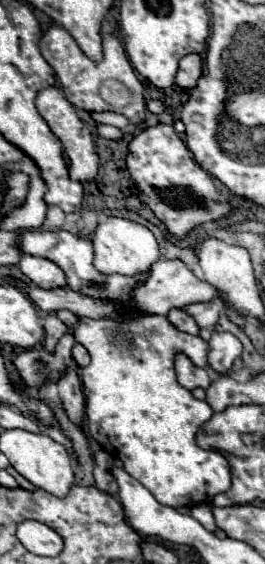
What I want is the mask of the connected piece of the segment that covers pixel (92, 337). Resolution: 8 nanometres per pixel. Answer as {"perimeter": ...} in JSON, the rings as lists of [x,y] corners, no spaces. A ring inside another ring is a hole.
{"perimeter":[[[136,314],[128,324],[120,324],[116,320],[80,318],[78,326],[74,328],[74,338],[90,352],[92,358],[92,362],[82,370],[88,432],[106,452],[122,460],[124,470],[132,478],[148,488],[160,504],[172,508],[208,504],[218,492],[226,492],[230,488],[228,460],[220,452],[208,452],[196,444],[198,428],[214,414],[214,410],[210,412],[210,406],[206,402],[196,400],[186,388],[182,388],[176,380],[174,370],[174,358],[178,352],[184,352],[196,366],[206,368],[208,344],[200,336],[190,336],[174,330],[174,326],[166,322],[166,316]]]}

